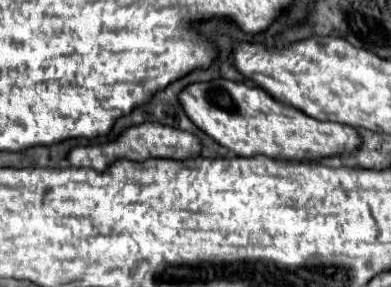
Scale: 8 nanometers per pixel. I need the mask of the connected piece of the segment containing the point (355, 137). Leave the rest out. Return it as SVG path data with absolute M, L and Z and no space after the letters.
M212 80L210 86L210 82L198 82L186 86L178 100L200 130L236 156L262 154L268 158L282 156L284 160L320 162L344 152L354 152L362 146L362 136L356 128L336 122L320 122L298 112L298 108L286 108L286 104L278 104L278 100L254 84Z

